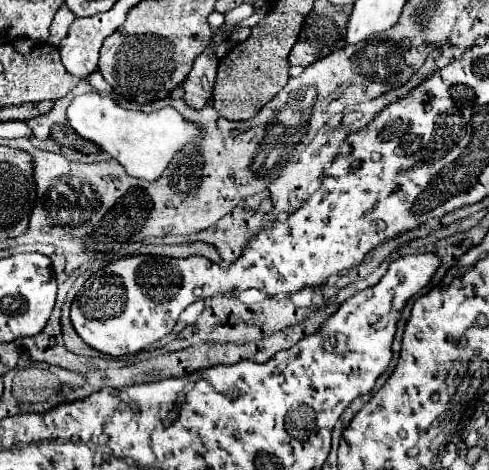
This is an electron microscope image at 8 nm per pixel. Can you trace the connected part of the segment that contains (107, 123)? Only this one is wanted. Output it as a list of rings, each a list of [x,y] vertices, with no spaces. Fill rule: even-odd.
[[[99,92],[75,96],[67,108],[67,122],[81,138],[95,142],[107,154],[117,158],[129,176],[145,178],[151,182],[163,174],[179,150],[183,150],[189,142],[199,142],[199,134],[203,132],[199,124],[183,120],[175,108],[161,108],[151,114],[125,110],[117,106],[109,96],[101,96]]]

